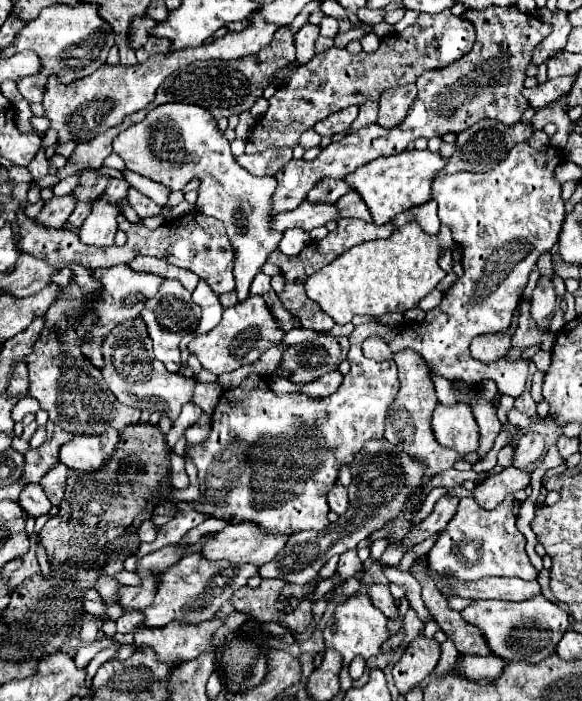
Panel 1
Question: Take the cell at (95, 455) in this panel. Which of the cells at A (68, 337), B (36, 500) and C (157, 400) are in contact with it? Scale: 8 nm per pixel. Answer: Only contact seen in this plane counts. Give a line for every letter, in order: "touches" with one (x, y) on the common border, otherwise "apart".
A: touches (100, 432)
B: apart
C: apart

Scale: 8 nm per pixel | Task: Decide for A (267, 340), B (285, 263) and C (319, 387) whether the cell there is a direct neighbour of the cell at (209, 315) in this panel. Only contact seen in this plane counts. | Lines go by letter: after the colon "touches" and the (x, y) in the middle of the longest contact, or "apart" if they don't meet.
A: touches (214, 326)
B: apart
C: apart

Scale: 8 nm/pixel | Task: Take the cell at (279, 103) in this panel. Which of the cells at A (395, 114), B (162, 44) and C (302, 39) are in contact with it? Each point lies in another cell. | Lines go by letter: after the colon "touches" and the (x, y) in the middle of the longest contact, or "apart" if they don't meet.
A: touches (394, 87)
B: apart
C: touches (307, 61)

